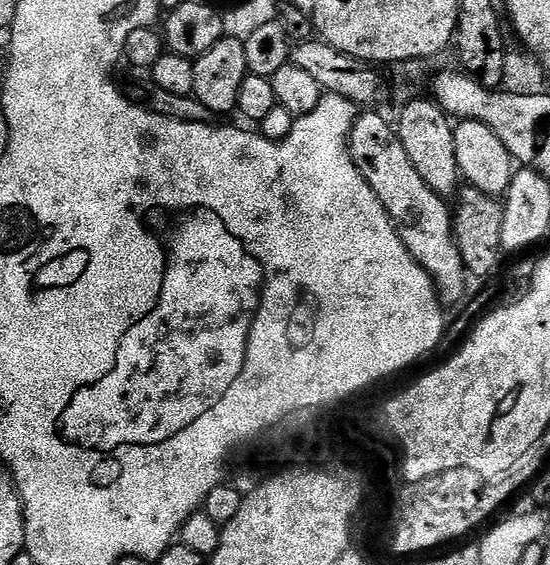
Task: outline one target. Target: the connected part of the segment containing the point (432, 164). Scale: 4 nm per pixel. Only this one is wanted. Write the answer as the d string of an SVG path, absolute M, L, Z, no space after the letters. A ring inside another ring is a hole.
M414 98L400 109L401 117L395 120L397 137L403 142L403 150L407 150L407 158L411 158L411 166L419 170L419 178L427 182L427 186L436 196L449 198L459 188L459 173L455 158L454 121L444 112L437 101L432 98L420 100Z

